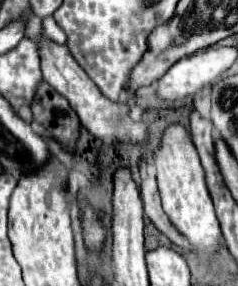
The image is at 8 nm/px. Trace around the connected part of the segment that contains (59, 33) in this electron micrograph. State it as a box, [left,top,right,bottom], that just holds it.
[43,16,67,44]

